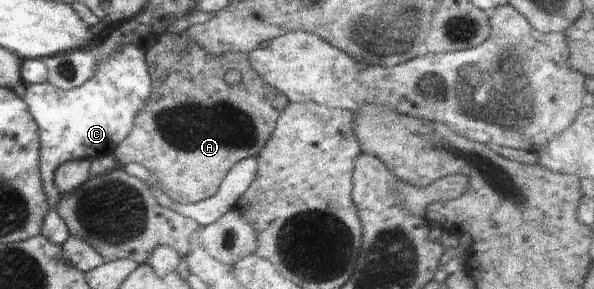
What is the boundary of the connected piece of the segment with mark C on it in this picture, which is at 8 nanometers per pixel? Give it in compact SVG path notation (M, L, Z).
M127 44L111 60L96 66L95 74L87 82L71 90L61 90L47 82L25 84L26 91L21 100L27 104L27 110L37 124L39 176L49 204L49 212L43 218L40 234L47 236L57 246L62 246L70 233L57 210L60 196L54 184L55 170L65 162L85 158L95 160L112 154L127 138L139 110L143 108L151 92L151 78L145 54L145 50Z

